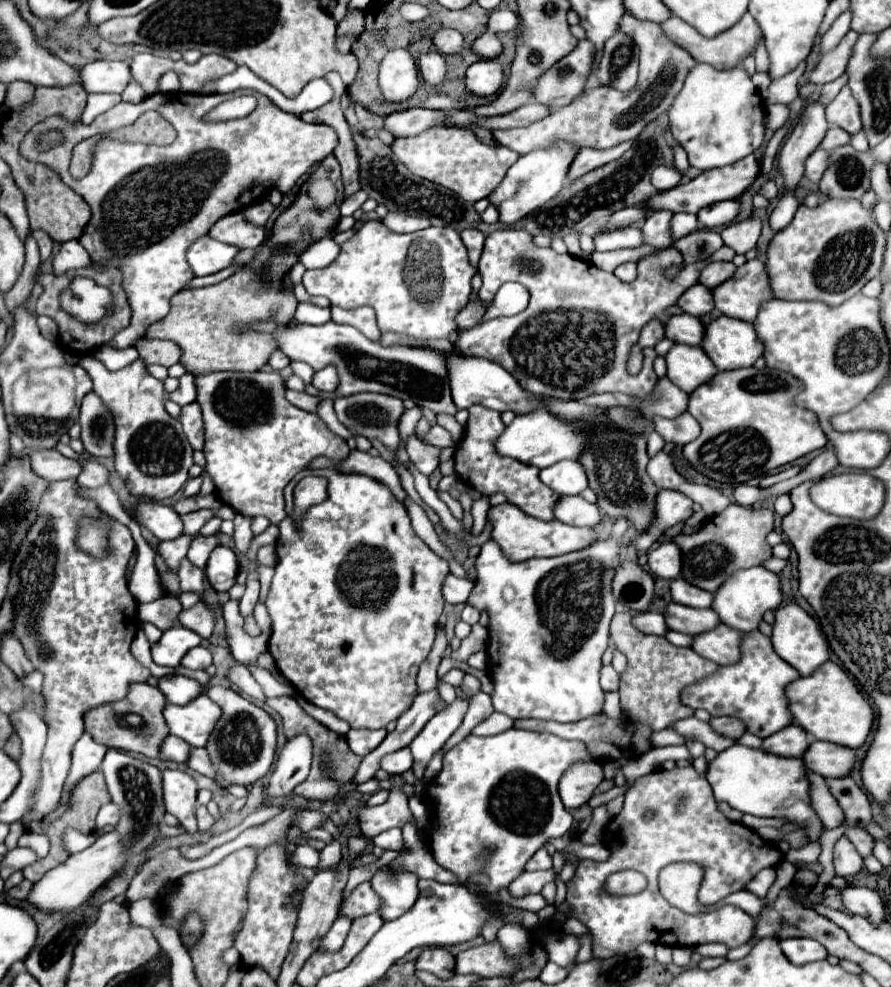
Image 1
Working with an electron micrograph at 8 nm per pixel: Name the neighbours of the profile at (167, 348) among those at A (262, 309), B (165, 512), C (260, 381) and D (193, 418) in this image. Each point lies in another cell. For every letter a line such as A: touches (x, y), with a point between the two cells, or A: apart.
A: touches (170, 340)
B: apart
C: apart
D: apart

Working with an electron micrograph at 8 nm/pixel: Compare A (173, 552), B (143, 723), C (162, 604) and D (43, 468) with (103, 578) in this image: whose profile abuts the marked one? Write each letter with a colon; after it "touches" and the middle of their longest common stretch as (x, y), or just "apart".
A: apart
B: touches (109, 702)
C: touches (136, 613)
D: touches (63, 480)

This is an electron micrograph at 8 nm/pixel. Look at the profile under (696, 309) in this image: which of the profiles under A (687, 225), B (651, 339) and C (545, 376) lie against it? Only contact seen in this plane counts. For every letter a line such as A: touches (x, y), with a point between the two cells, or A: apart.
A: apart
B: apart
C: touches (686, 291)

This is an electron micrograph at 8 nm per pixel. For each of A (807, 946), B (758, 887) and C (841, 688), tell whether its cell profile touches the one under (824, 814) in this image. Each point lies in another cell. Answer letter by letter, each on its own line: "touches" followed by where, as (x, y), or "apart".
A: apart
B: apart
C: apart

